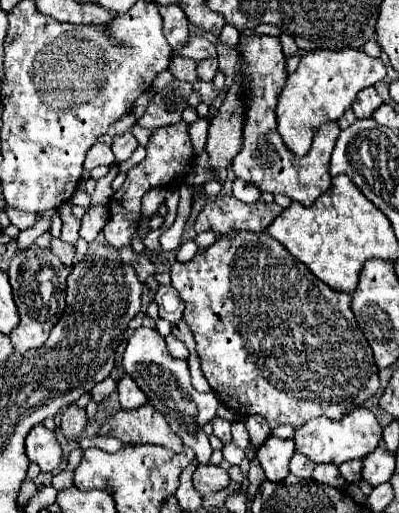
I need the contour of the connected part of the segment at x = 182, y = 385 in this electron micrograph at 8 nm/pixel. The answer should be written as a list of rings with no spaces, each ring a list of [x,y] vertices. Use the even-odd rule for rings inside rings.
[[[139,327],[127,343],[127,349],[125,349],[125,355],[123,355],[123,367],[125,367],[125,373],[147,395],[149,403],[157,411],[163,413],[169,427],[181,437],[183,445],[191,447],[195,451],[197,463],[199,465],[209,465],[213,449],[209,445],[209,439],[207,439],[203,427],[215,417],[219,399],[215,397],[213,391],[211,393],[199,393],[191,385],[187,359],[175,359],[173,355],[169,355],[165,339],[159,335],[157,329]]]

